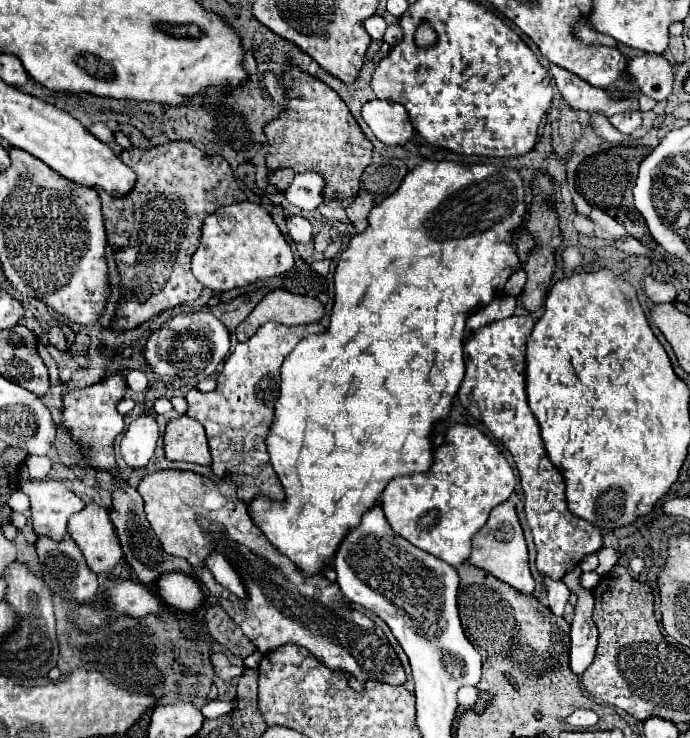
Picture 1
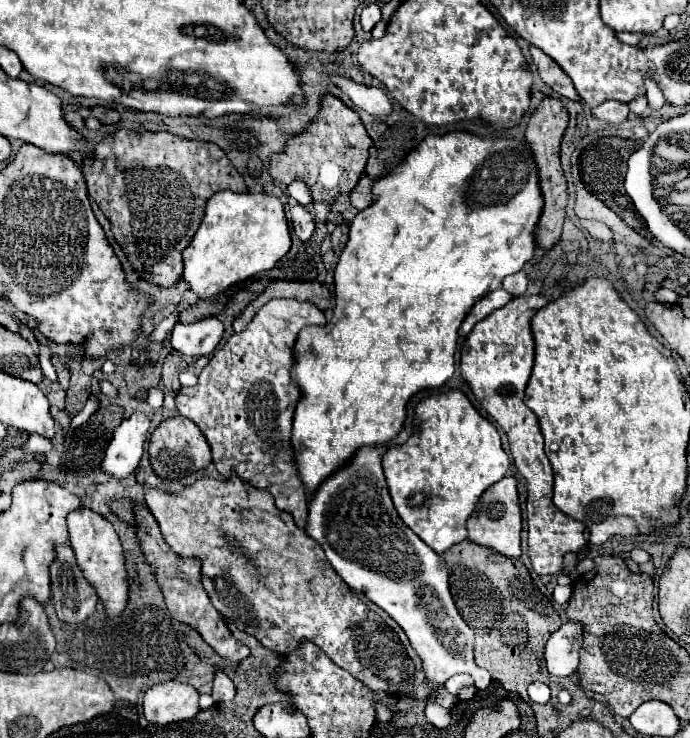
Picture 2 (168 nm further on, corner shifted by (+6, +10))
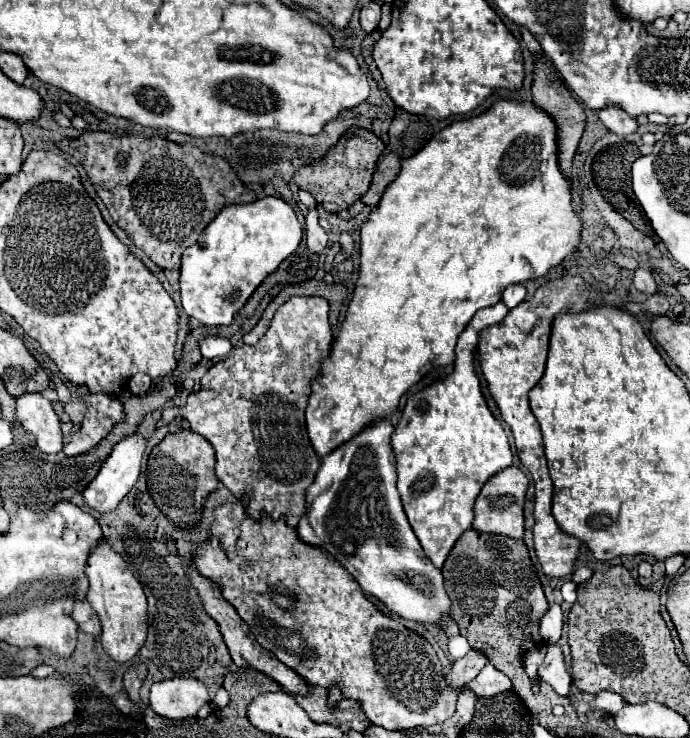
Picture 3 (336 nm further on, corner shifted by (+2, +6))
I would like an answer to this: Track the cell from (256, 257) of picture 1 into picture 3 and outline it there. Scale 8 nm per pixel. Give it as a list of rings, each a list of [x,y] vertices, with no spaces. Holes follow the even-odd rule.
[[[260,198],[252,204],[228,204],[228,208],[220,210],[220,216],[208,224],[208,228],[200,234],[200,240],[186,248],[182,256],[180,268],[180,298],[184,312],[206,324],[206,326],[228,326],[234,314],[246,304],[248,296],[260,286],[260,282],[272,274],[278,264],[290,256],[302,240],[302,226],[296,218],[292,206],[280,198]]]

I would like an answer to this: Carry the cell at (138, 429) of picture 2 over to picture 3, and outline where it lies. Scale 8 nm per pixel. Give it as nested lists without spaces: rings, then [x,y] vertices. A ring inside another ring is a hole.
[[[138,432],[132,434],[132,436],[126,436],[124,440],[120,440],[120,444],[116,444],[116,448],[112,448],[108,460],[102,464],[102,468],[96,474],[96,478],[92,480],[92,484],[84,490],[86,506],[100,512],[100,514],[104,514],[108,510],[114,510],[120,504],[120,500],[136,484],[138,474],[140,474],[140,462],[142,462],[144,450],[146,450],[146,438],[142,434],[138,434]]]

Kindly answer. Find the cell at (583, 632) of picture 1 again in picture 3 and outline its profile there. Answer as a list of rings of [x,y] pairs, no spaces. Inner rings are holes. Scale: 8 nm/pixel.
[[[550,644],[548,646],[548,652],[546,652],[546,658],[544,662],[540,664],[538,668],[538,676],[548,682],[558,696],[564,696],[564,698],[570,698],[570,704],[576,708],[580,702],[572,696],[572,676],[570,676],[570,668],[564,660],[564,654],[562,654],[562,648],[558,644]]]

